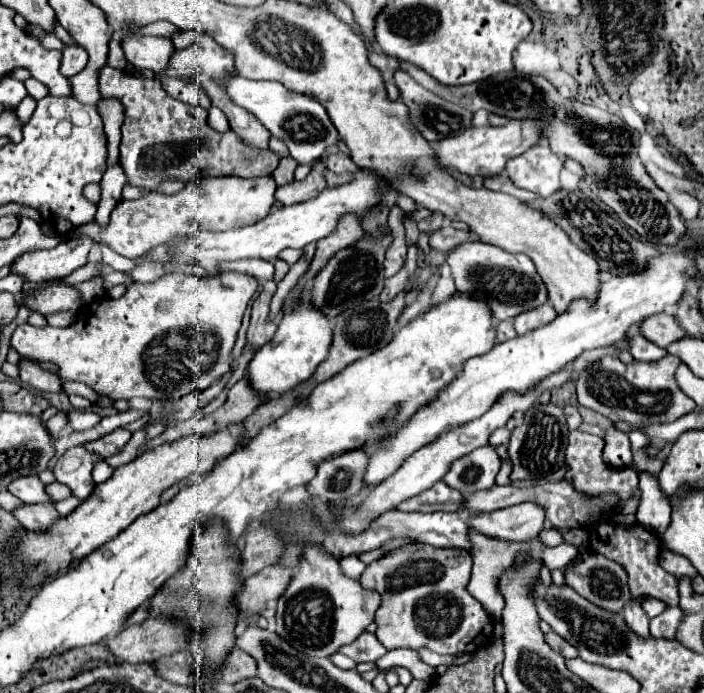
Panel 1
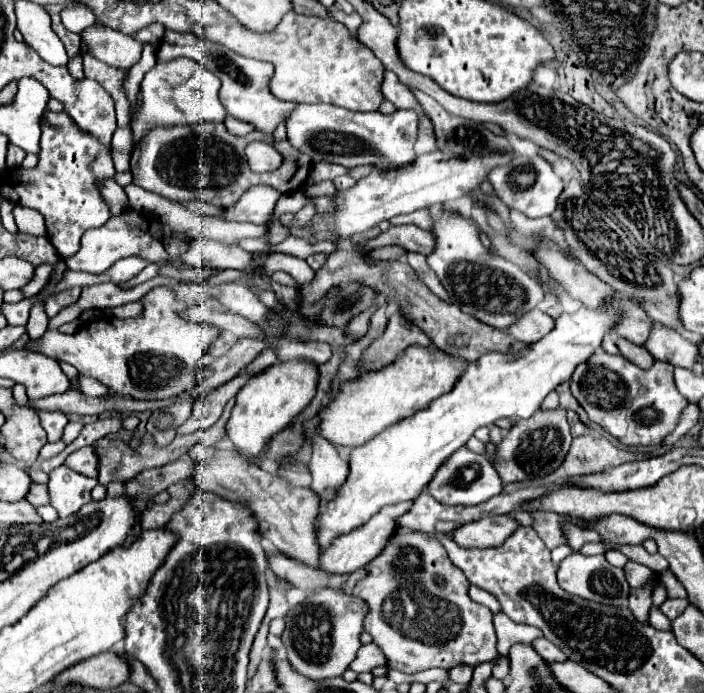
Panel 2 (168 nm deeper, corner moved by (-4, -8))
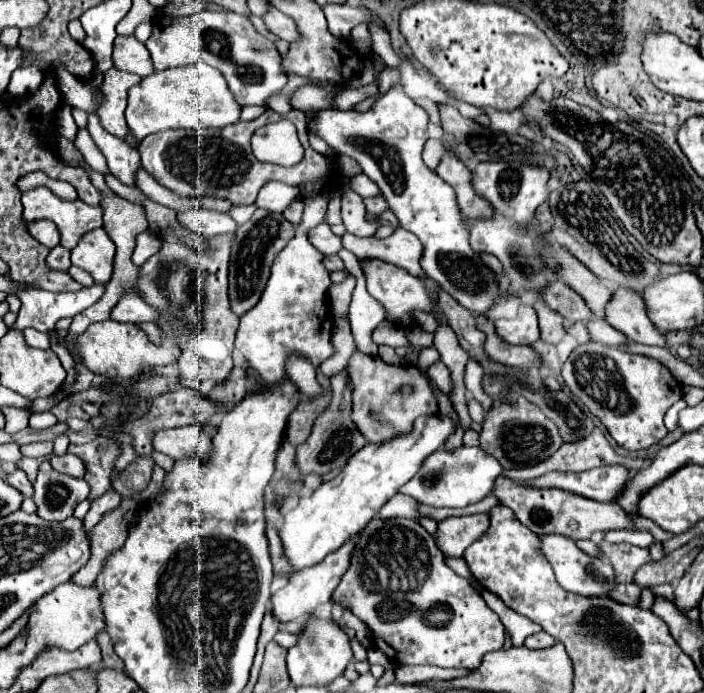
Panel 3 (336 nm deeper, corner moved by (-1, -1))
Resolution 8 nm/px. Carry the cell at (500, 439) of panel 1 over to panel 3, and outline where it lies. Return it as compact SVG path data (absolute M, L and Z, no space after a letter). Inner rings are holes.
M469 397L469 399L467 399L467 407L469 407L469 415L471 415L471 419L473 419L475 423L483 423L485 411L483 411L483 407L479 405L479 401L475 401L473 397Z

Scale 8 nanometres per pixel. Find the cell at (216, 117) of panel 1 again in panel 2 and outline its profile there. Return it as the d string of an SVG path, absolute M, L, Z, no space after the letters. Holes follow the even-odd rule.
M228 116L228 120L226 120L224 124L226 124L228 132L232 132L234 136L246 136L248 132L254 132L254 126L252 126L252 124L242 122L242 120L238 120L238 118L232 118L232 116Z

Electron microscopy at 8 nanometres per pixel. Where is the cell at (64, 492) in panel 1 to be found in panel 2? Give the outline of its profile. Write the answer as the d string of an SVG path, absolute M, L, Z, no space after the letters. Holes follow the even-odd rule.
M32 482L32 484L30 484L30 490L28 490L28 494L26 494L26 500L28 500L32 506L44 506L44 504L48 504L46 486Z

